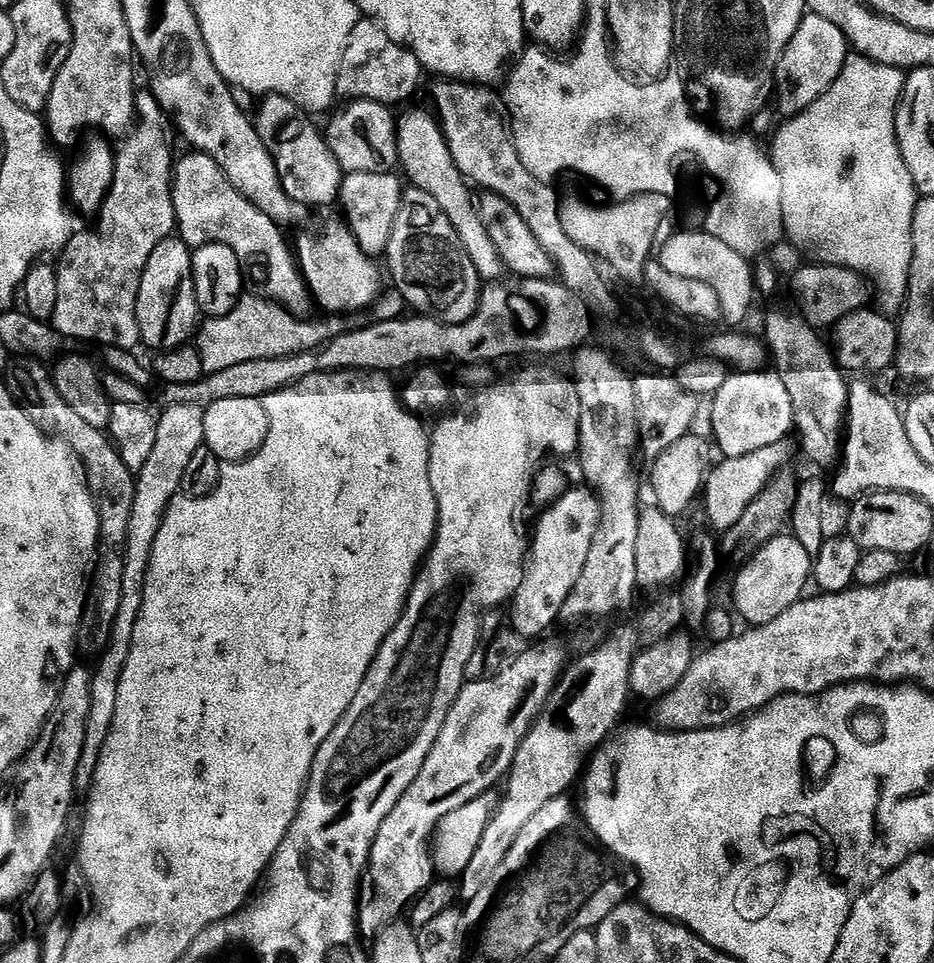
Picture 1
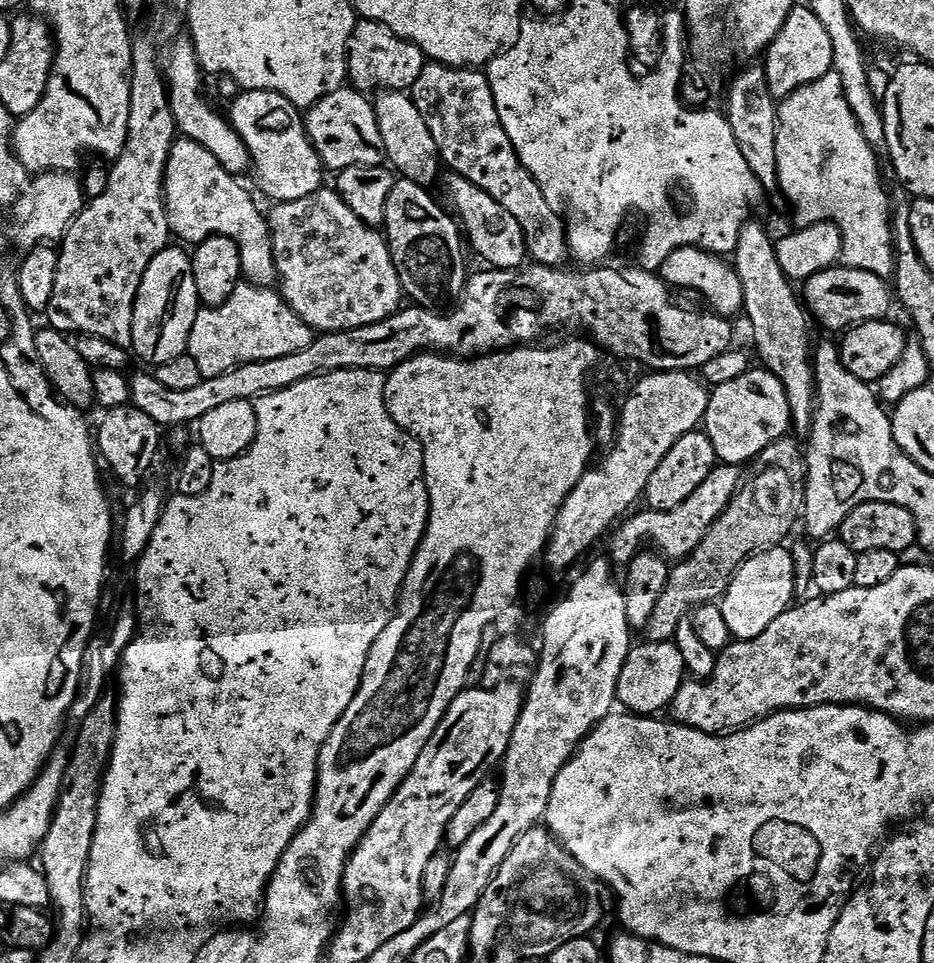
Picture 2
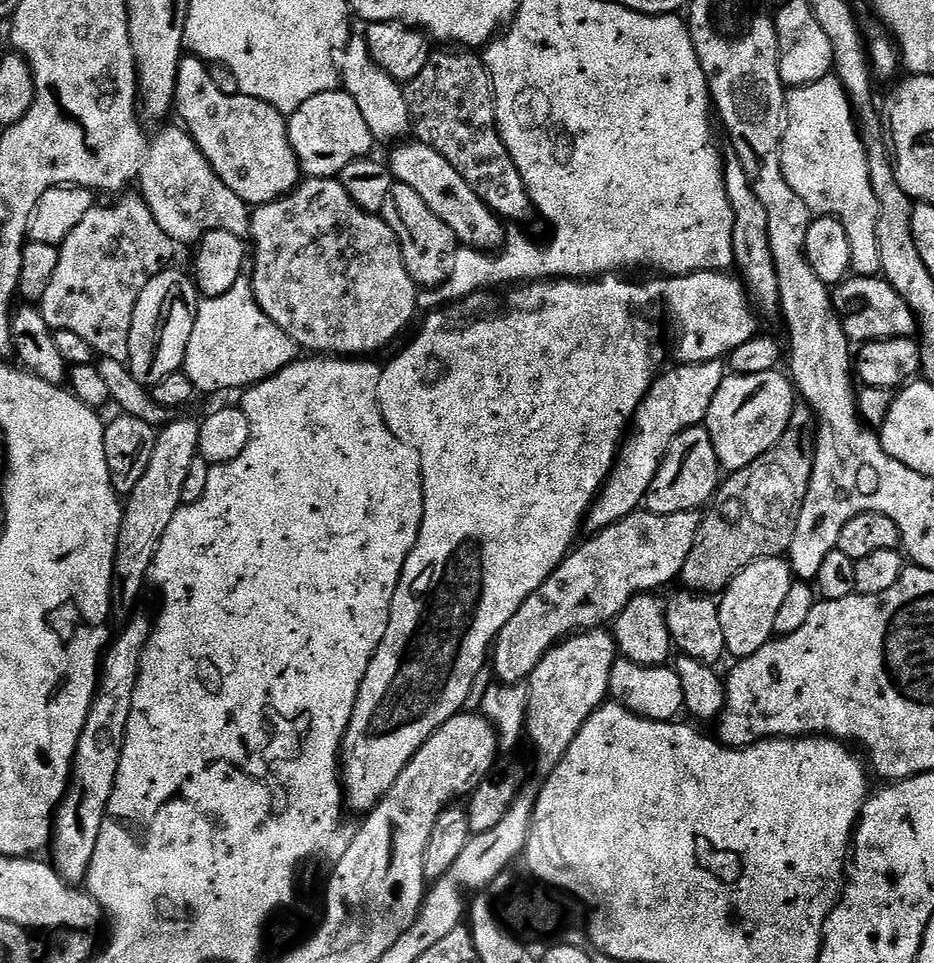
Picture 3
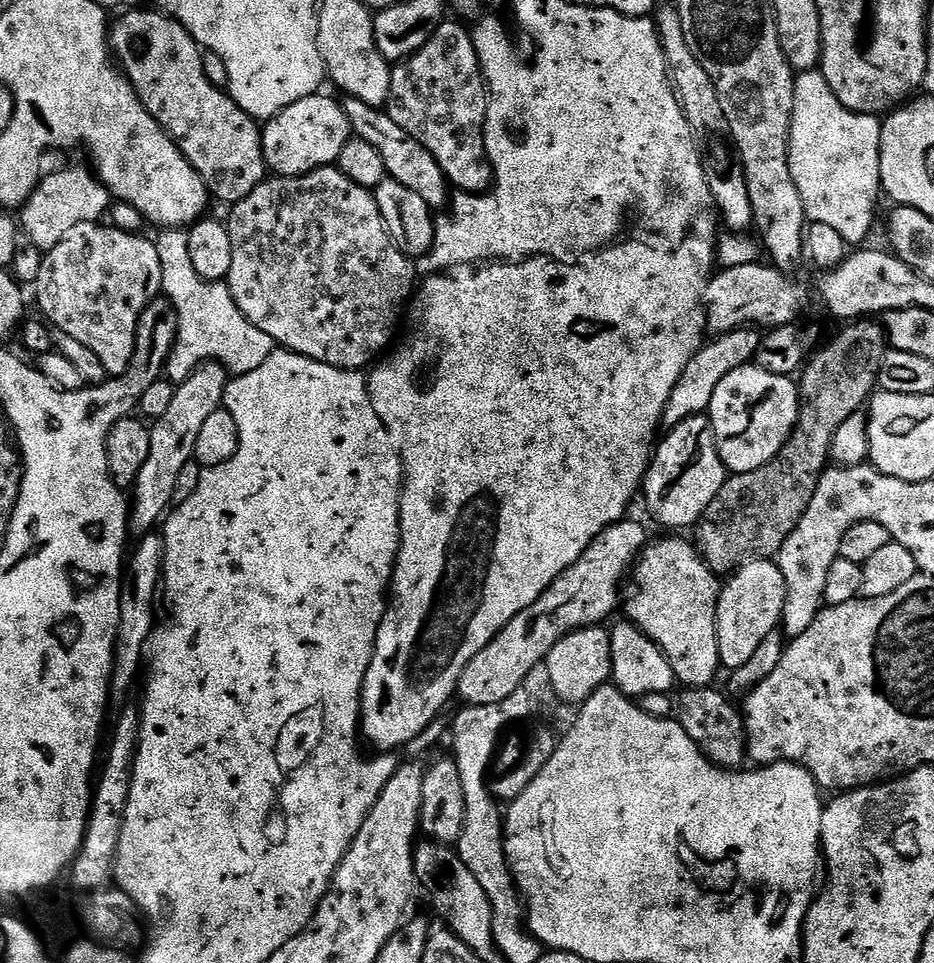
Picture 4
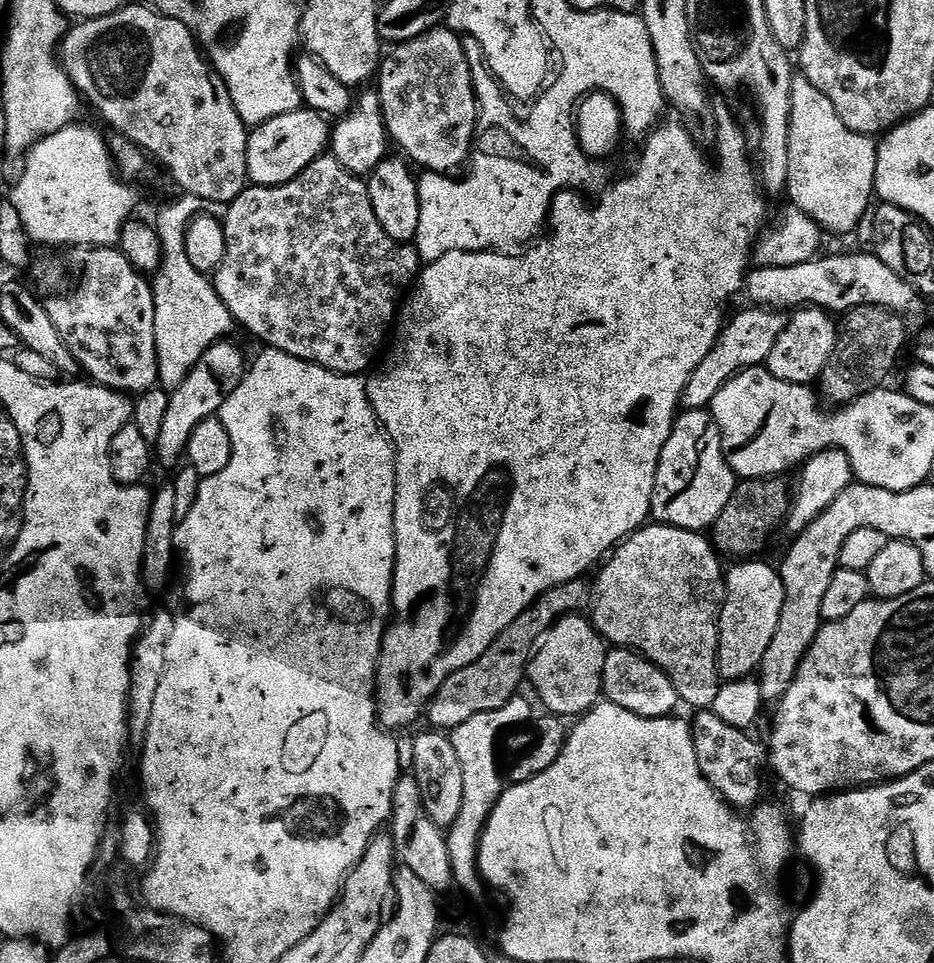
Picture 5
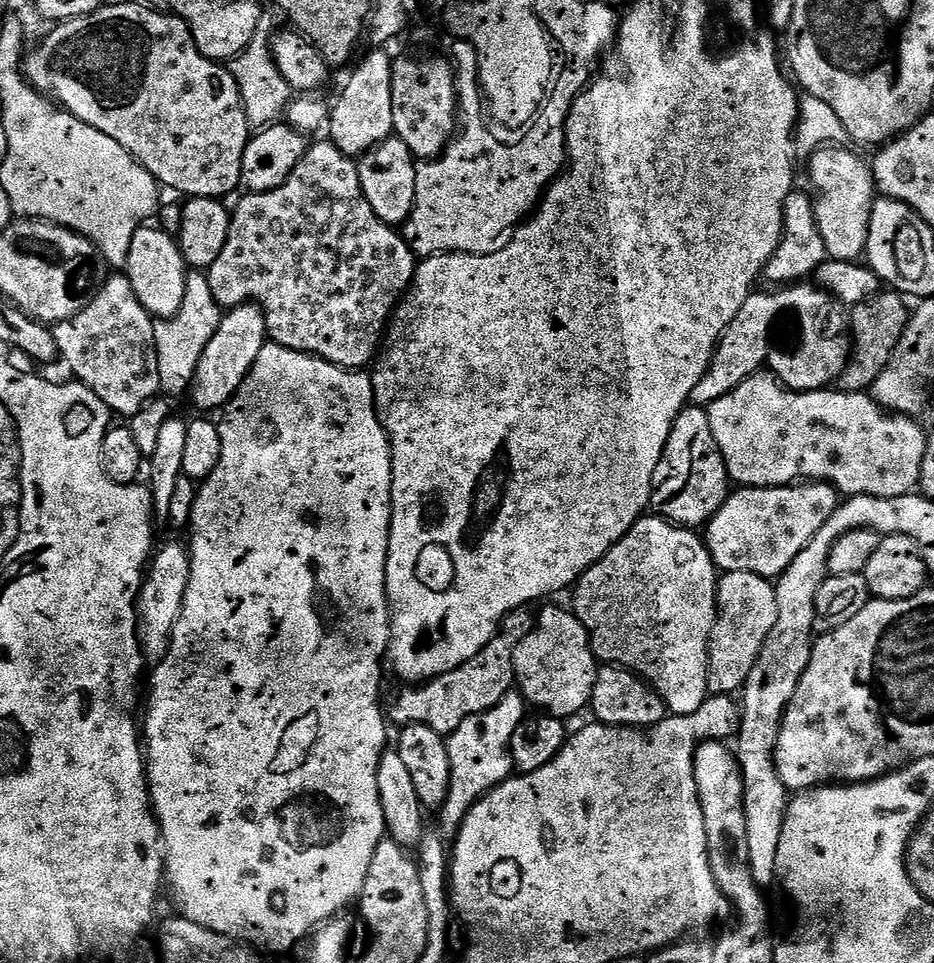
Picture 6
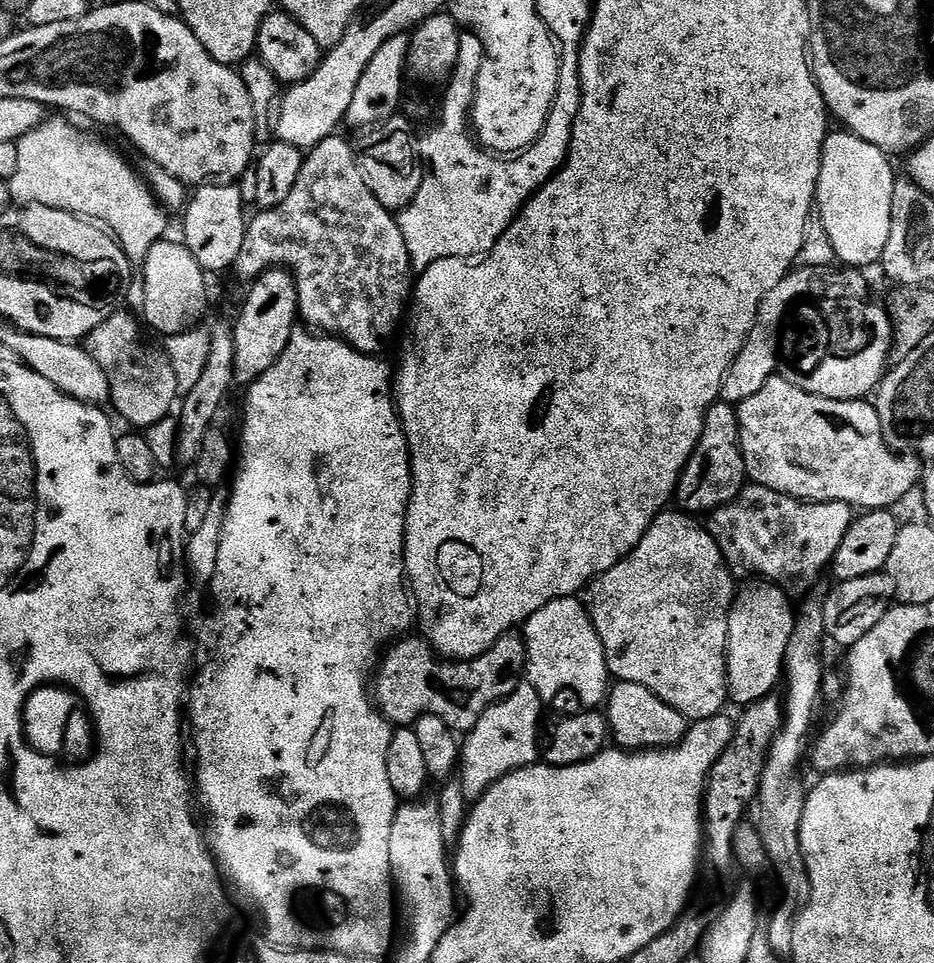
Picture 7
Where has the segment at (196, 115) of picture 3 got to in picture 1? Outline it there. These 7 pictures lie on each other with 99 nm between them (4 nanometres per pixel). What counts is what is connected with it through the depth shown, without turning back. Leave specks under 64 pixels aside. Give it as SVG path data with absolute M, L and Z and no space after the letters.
M265 96L260 108L260 120L258 127L260 135L263 136L265 144L272 149L272 156L276 159L276 169L280 174L280 180L284 184L284 189L292 198L305 206L311 204L333 204L340 198L340 183L346 175L332 147L328 145L325 133L320 132L311 124L309 117L301 112L295 104L290 102L290 98L281 96Z

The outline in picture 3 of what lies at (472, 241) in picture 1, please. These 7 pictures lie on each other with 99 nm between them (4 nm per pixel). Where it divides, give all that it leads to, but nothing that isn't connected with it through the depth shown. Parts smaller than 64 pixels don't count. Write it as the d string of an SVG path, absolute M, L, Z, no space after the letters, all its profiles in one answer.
M367 39L351 40L347 41L343 49L345 52L341 51L338 56L343 91L348 92L350 98L354 98L354 102L358 102L358 110L362 110L362 118L366 118L366 126L370 126L373 137L377 141L396 142L407 137L412 132L412 116L408 112L408 103L404 97L401 81L378 67L368 49Z

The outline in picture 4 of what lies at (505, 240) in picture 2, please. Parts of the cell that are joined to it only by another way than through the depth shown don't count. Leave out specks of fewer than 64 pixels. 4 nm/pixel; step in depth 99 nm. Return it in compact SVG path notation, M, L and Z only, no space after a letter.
M353 96L347 97L343 101L343 106L352 123L353 133L370 146L374 146L374 150L378 150L378 155L382 158L391 179L402 182L406 190L414 190L414 194L418 194L418 198L422 198L422 202L426 202L433 210L449 207L450 185L444 176L442 166L438 166L434 154L430 154L426 146L410 138L410 134L406 134L406 130L402 130L402 126L398 126L398 122L394 122L394 118L390 118L387 111L366 106L366 102Z

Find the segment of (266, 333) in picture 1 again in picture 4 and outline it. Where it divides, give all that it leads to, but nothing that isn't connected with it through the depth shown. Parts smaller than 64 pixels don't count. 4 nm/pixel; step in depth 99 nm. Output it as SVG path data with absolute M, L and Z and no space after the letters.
M165 229L156 238L155 245L158 250L159 262L162 265L162 288L163 295L169 299L176 311L176 320L179 322L178 334L176 335L175 345L172 347L171 354L165 364L165 375L172 384L181 384L193 373L200 364L208 360L219 363L232 376L250 374L250 370L258 370L266 358L274 351L274 345L270 334L265 334L254 326L238 310L238 302L230 294L227 283L219 281L209 281L201 278L201 275L194 270L194 262L190 257L190 244L188 232L185 229Z

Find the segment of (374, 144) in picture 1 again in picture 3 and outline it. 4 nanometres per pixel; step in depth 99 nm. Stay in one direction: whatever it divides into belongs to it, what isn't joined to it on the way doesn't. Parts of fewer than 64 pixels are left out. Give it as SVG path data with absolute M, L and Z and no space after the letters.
M343 90L314 94L314 98L302 102L302 106L287 117L287 122L290 146L300 163L300 171L313 180L339 177L350 162L365 159L374 145L372 131L366 126L366 118L362 118L362 110L358 110L358 102Z

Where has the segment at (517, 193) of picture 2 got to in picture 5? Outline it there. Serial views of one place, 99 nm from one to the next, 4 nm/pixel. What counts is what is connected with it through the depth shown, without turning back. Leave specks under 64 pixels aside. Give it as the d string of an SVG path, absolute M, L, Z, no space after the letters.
M447 26L431 28L418 38L403 40L395 45L392 53L381 59L378 69L378 91L380 93L380 113L384 115L384 127L388 130L391 143L405 152L413 165L421 164L421 169L441 174L456 174L460 167L467 165L470 153L477 139L476 85L472 75L473 61L468 60L468 52L464 49L465 41Z

